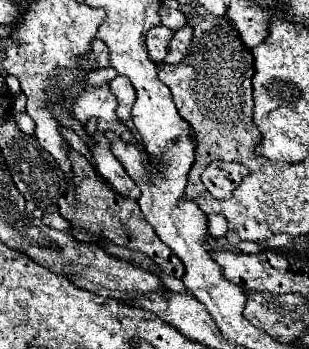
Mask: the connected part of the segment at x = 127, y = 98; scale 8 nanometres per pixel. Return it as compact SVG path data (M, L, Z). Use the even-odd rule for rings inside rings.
M118 75L114 81L108 83L108 87L112 93L116 93L116 99L118 99L118 111L116 111L118 119L128 121L132 107L134 107L134 101L136 101L136 91L134 91L130 79Z

